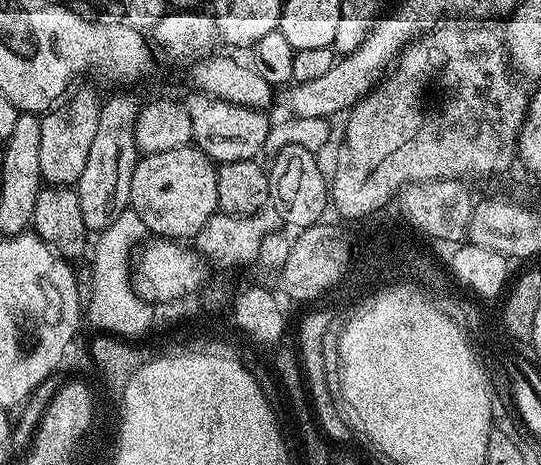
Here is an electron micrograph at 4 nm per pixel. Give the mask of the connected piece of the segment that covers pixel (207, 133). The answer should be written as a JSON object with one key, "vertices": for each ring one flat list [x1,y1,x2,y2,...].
{"vertices":[[195,96,189,102,191,111,191,142,202,150,212,162,236,162,237,160,252,160,255,153,263,150,269,119,261,110,245,108,237,104,229,104,225,100]]}

